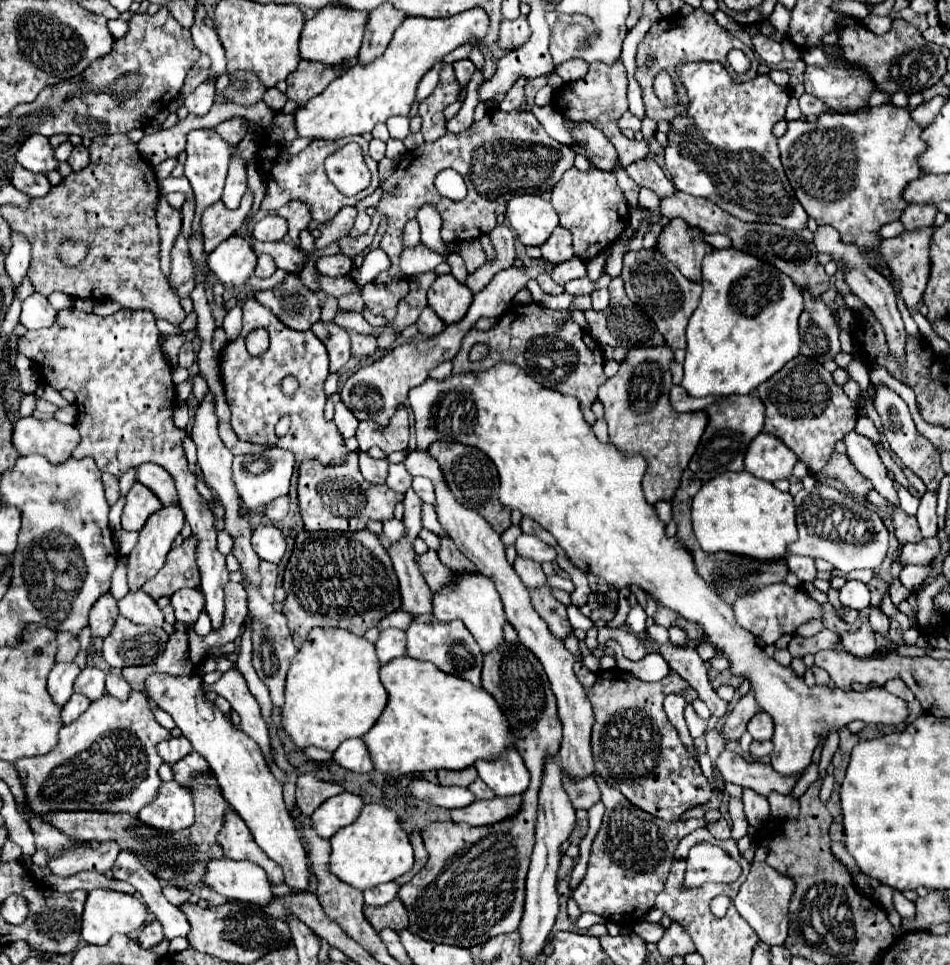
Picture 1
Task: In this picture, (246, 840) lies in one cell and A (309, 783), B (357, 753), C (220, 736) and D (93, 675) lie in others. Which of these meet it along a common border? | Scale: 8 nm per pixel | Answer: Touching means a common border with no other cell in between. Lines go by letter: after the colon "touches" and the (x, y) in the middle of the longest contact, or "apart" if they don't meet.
A: apart
B: apart
C: touches (259, 845)
D: apart

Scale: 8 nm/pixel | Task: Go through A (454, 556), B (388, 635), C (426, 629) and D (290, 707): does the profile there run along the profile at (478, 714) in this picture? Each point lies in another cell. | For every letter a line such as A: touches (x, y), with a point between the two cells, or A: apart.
A: apart
B: touches (393, 658)
C: touches (443, 671)
D: touches (385, 704)

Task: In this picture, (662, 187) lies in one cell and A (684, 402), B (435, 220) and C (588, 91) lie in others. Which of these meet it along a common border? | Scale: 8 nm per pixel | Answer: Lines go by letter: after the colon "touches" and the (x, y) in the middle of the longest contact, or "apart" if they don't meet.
A: apart
B: apart
C: touches (635, 160)

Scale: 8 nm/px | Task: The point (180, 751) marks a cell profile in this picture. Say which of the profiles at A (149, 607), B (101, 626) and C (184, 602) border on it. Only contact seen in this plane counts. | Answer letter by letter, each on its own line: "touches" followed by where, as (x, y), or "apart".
A: apart
B: apart
C: apart

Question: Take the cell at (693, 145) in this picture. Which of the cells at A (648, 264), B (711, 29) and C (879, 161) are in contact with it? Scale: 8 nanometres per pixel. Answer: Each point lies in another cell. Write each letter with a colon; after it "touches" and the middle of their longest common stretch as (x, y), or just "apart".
A: apart
B: touches (707, 61)
C: touches (789, 180)

